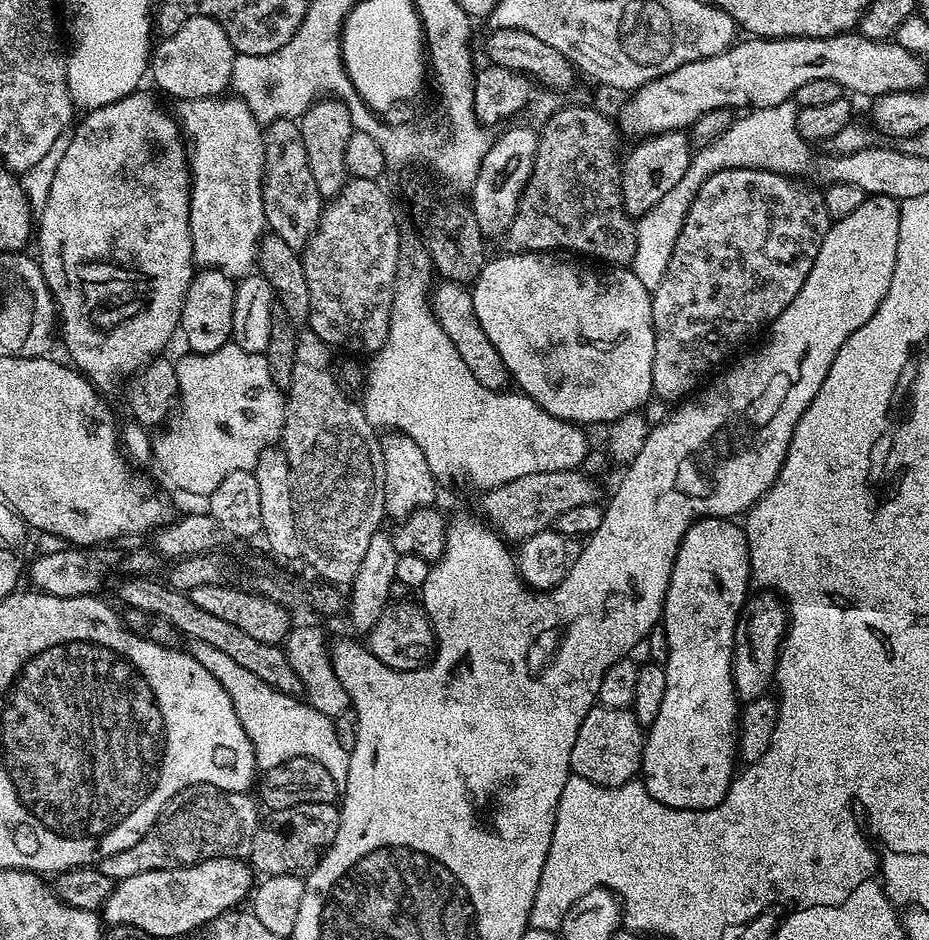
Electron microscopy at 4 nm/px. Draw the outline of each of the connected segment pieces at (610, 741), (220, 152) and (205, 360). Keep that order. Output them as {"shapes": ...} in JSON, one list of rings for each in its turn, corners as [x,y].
{"shapes":[[[[597,706],[588,711],[578,726],[578,738],[574,738],[574,750],[570,750],[571,775],[581,776],[603,788],[622,786],[628,780],[637,779],[644,759],[645,729],[636,716],[626,708]]],[[[235,94],[207,96],[197,100],[182,100],[175,105],[174,115],[190,149],[190,238],[192,258],[201,269],[216,268],[230,277],[249,275],[256,262],[260,238],[265,235],[264,199],[264,134],[246,102]]],[[[235,342],[222,345],[218,350],[210,354],[184,354],[181,360],[175,361],[176,373],[178,374],[178,411],[167,421],[166,427],[152,441],[152,460],[160,467],[160,472],[177,488],[180,492],[185,492],[188,496],[200,496],[206,498],[214,490],[218,490],[218,482],[226,478],[226,474],[234,474],[234,470],[246,470],[247,472],[255,469],[258,462],[258,454],[262,450],[273,447],[279,441],[280,431],[284,425],[284,401],[285,393],[278,386],[274,386],[274,378],[270,378],[268,363],[262,352],[247,352],[242,350]]]]}

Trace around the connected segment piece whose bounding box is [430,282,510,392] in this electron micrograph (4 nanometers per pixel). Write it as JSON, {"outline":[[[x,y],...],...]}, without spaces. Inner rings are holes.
{"outline":[[[440,282],[436,288],[433,287],[430,292],[430,307],[438,326],[446,330],[446,338],[454,342],[454,350],[458,350],[458,358],[466,362],[470,374],[495,392],[507,389],[510,384],[510,377],[506,370],[506,362],[502,362],[502,356],[498,350],[494,350],[494,342],[486,338],[486,330],[478,322],[478,314],[474,314],[474,302],[472,293],[465,285],[460,283]],[[436,288],[436,289],[435,289]]]}

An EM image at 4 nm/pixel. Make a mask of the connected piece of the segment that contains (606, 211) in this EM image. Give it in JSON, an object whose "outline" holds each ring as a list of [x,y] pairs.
{"outline":[[[560,108],[539,129],[534,170],[506,233],[512,252],[575,254],[604,266],[631,265],[636,226],[622,202],[621,133],[612,124],[592,108]]]}

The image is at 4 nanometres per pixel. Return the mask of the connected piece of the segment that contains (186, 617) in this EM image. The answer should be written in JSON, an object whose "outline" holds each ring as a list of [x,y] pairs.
{"outline":[[[137,575],[122,577],[118,581],[114,590],[118,594],[119,600],[125,607],[144,610],[150,614],[156,614],[170,621],[170,624],[187,639],[207,642],[210,646],[217,647],[222,654],[227,654],[238,666],[245,667],[246,670],[262,679],[267,685],[274,686],[279,692],[290,696],[299,697],[303,695],[304,688],[300,678],[295,674],[294,669],[288,663],[286,651],[276,644],[260,642],[256,638],[251,638],[250,634],[245,634],[238,626],[231,625],[230,622],[223,621],[222,618],[215,617],[199,610],[194,604],[189,593],[176,591],[165,583],[152,581],[152,578]]]}

